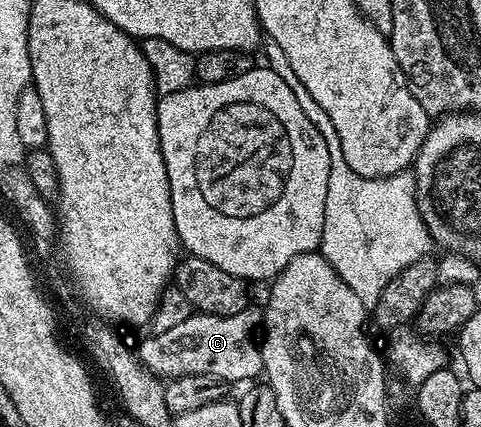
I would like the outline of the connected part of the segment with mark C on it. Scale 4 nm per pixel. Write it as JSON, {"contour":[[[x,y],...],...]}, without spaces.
{"contour":[[[250,304],[238,314],[207,315],[194,312],[166,333],[146,335],[147,338],[135,351],[145,368],[159,378],[197,378],[197,375],[203,374],[225,382],[251,382],[264,371],[260,347],[251,334],[263,319],[264,309],[256,304]]]}

